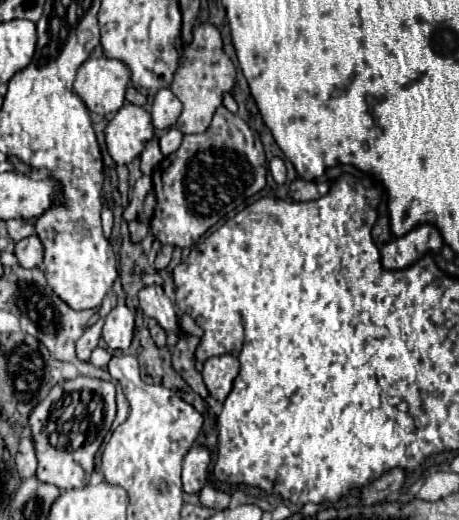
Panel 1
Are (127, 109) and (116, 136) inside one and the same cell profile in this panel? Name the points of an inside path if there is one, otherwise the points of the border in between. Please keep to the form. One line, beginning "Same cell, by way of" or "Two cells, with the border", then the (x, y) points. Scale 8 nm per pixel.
Same cell, by way of (124, 123)

